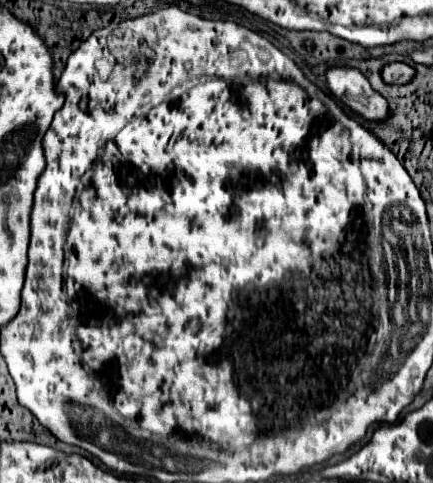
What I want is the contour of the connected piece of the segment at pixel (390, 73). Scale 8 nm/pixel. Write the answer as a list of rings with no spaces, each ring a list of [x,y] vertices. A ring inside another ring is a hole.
[[[389,63],[381,69],[381,77],[385,83],[407,83],[413,77],[413,69],[405,63]]]

